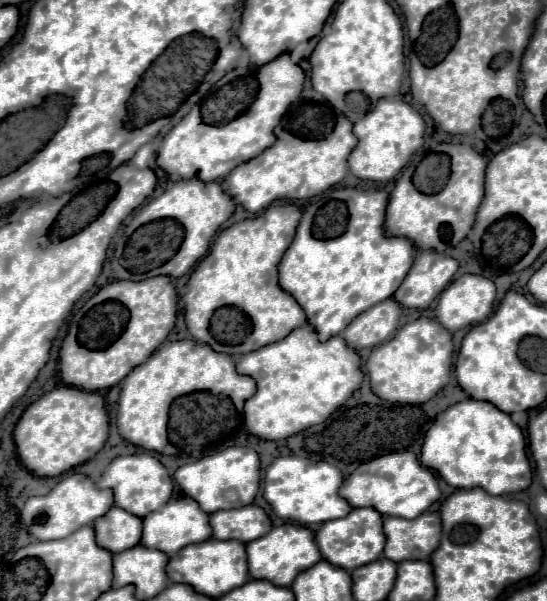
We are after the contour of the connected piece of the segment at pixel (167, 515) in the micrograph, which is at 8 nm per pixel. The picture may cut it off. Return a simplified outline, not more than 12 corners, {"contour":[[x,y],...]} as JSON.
{"contour":[[170,500],[144,518],[142,542],[166,554],[212,536],[196,500]]}

